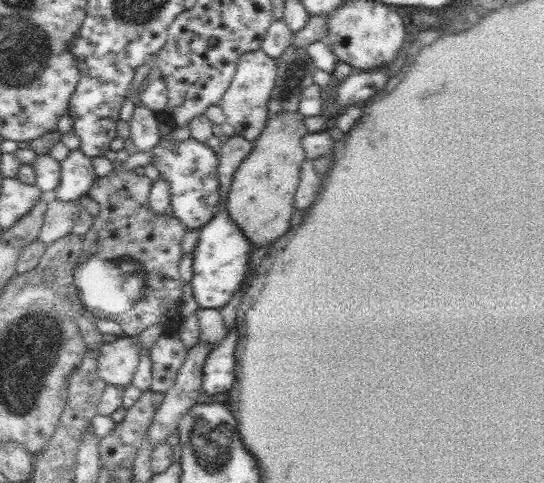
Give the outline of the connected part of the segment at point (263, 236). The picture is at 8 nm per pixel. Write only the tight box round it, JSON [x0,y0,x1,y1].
[227,112,310,249]

